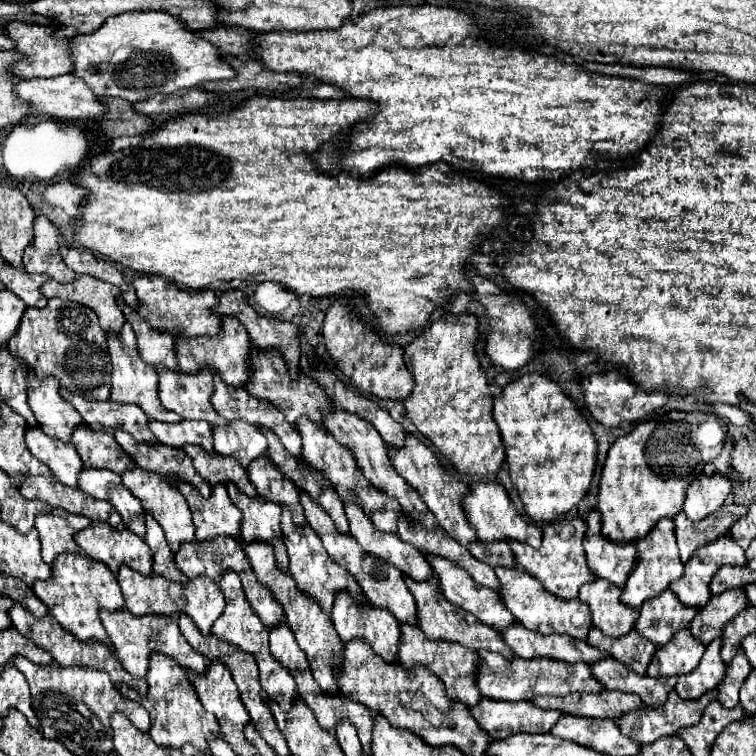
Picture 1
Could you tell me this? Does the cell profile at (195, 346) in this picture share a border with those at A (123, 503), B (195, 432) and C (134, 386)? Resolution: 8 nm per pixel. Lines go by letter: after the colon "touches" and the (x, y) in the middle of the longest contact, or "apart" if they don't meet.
A: apart
B: apart
C: apart

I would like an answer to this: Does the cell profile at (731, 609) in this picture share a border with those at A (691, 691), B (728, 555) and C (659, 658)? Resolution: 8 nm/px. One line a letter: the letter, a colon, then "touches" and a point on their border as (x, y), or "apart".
A: touches (712, 640)
B: touches (706, 603)
C: touches (695, 637)

